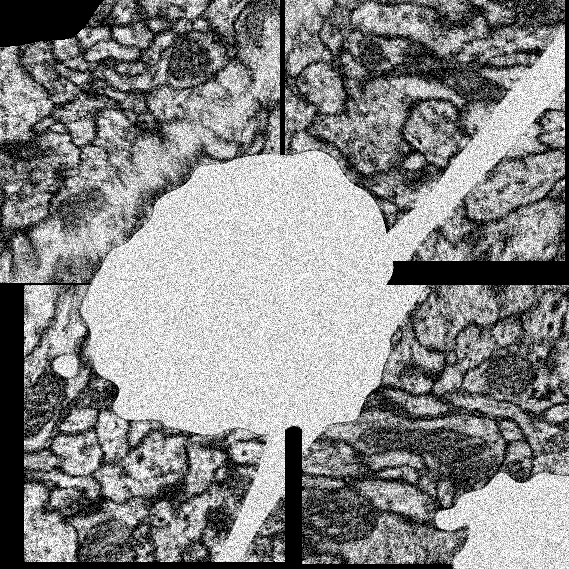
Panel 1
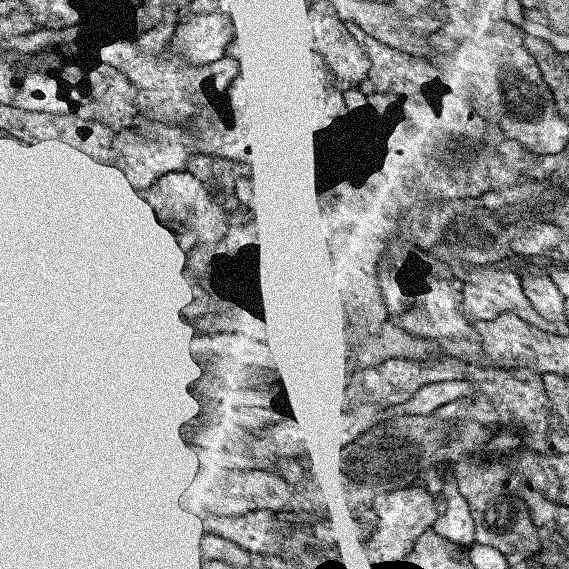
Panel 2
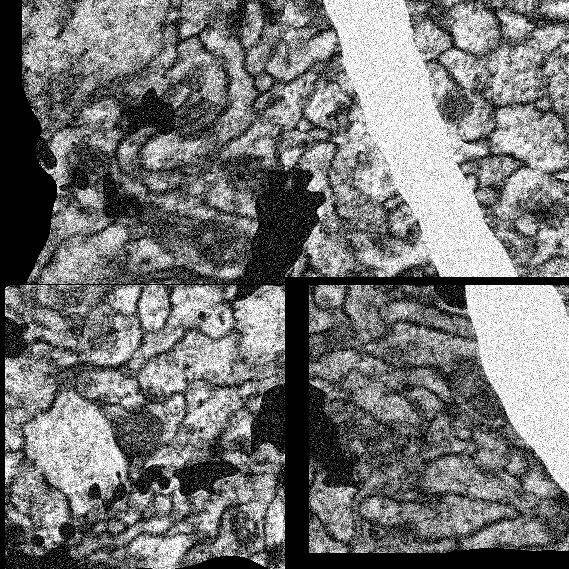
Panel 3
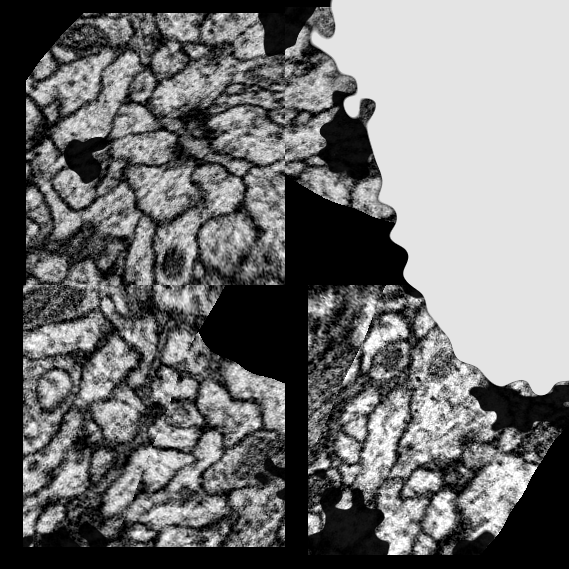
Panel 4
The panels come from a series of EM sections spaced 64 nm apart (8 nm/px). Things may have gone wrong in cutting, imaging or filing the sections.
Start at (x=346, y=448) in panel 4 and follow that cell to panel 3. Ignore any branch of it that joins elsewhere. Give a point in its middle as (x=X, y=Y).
(x=493, y=456)

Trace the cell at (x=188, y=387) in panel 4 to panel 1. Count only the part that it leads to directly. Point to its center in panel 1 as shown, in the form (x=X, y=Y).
(x=79, y=420)

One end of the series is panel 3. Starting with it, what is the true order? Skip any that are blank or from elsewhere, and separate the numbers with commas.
3, 2, 1, 4

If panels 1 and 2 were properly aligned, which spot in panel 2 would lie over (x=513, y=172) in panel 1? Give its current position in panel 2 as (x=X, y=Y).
(x=64, y=125)

